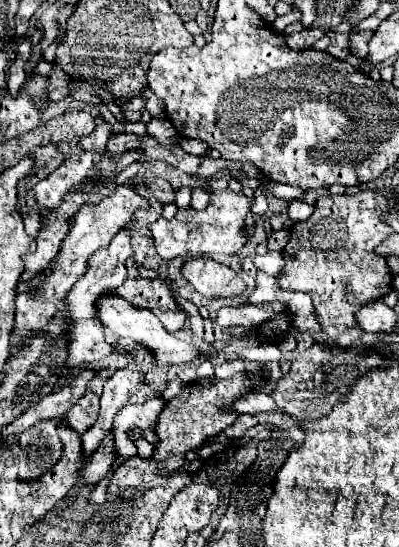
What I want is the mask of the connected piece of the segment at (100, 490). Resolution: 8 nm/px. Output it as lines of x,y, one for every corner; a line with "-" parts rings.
110,471
104,479
98,481
98,485
96,485
94,493
92,493
90,503
94,503
94,505
104,505
104,503
108,501
108,483
110,483
110,477
112,477
112,471

